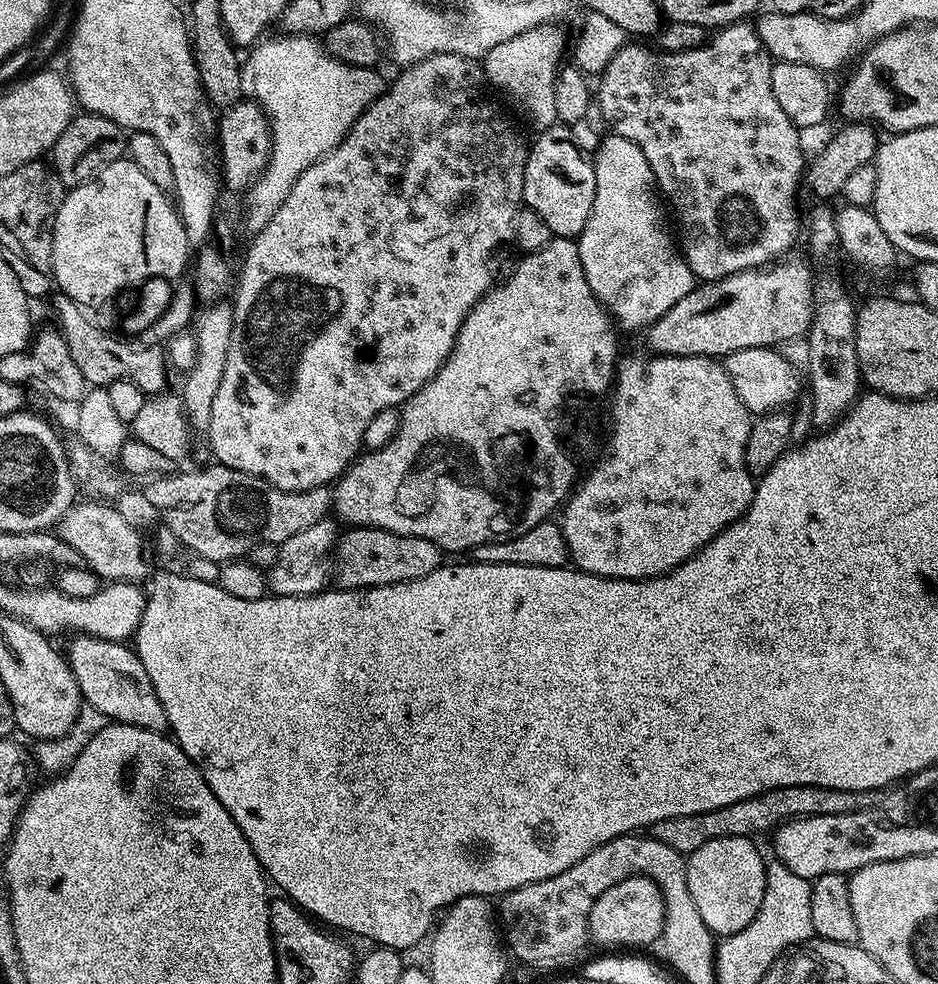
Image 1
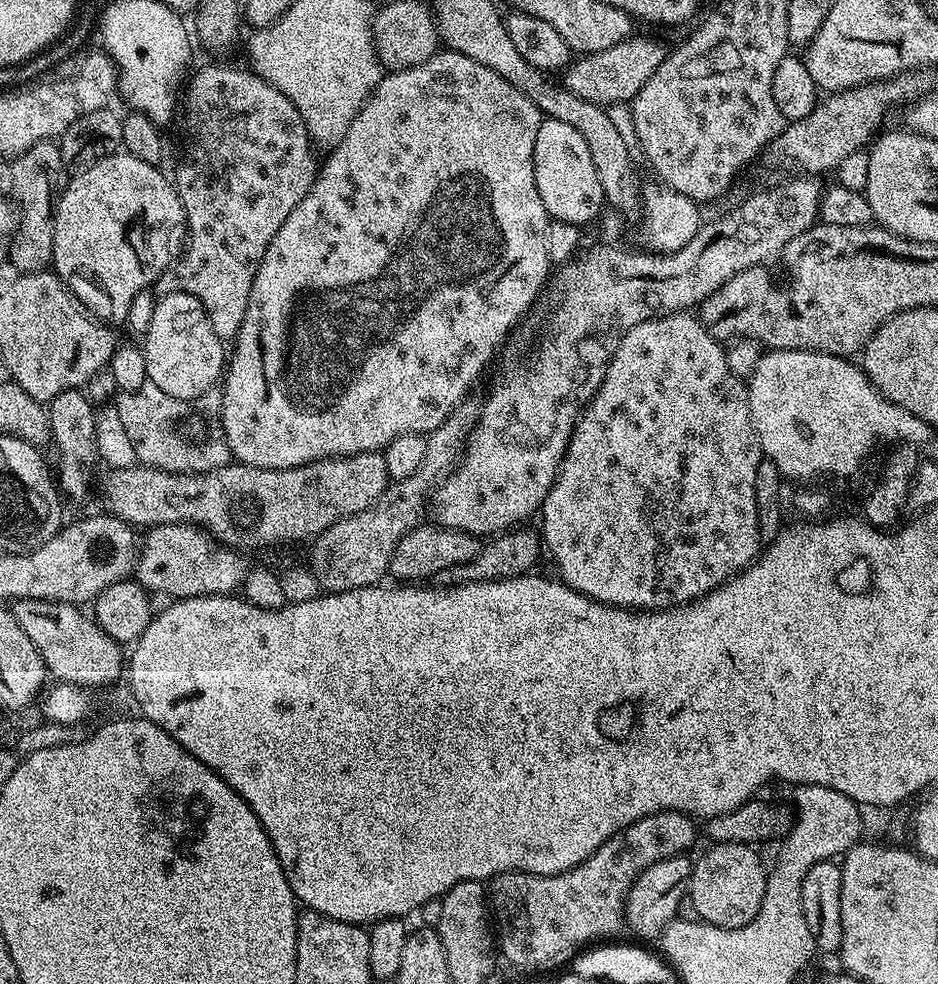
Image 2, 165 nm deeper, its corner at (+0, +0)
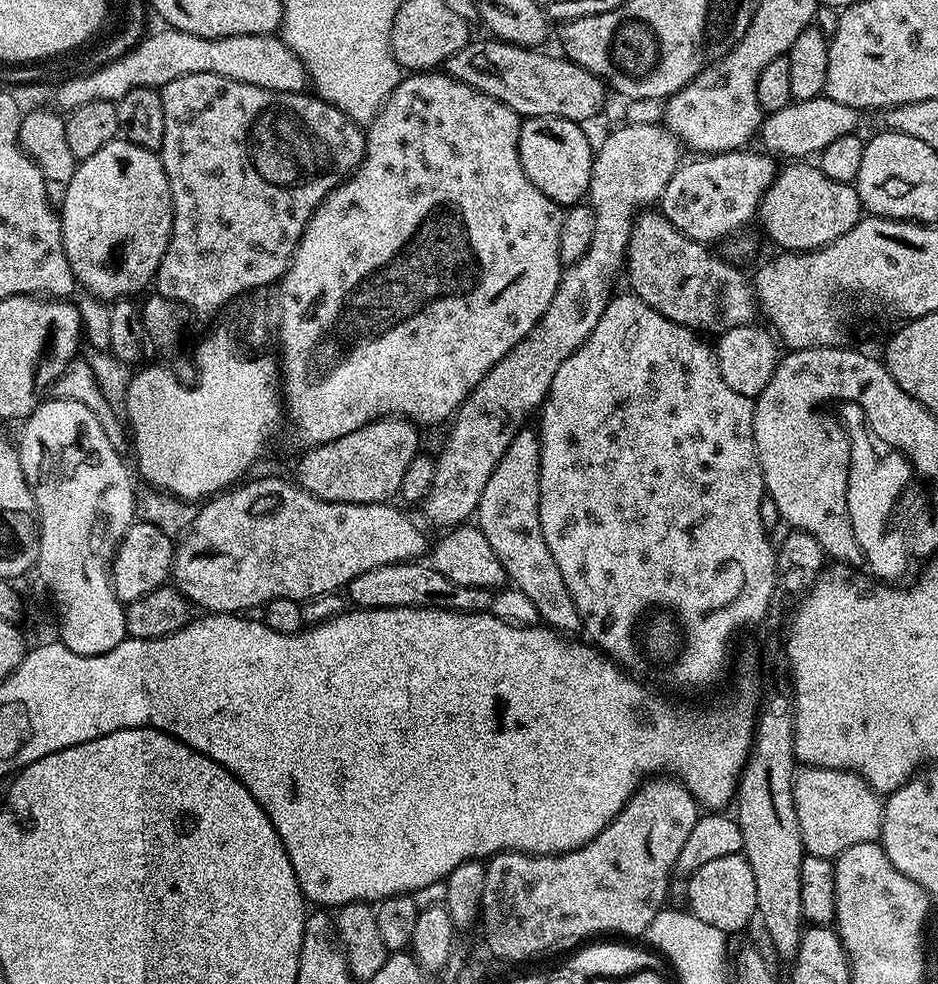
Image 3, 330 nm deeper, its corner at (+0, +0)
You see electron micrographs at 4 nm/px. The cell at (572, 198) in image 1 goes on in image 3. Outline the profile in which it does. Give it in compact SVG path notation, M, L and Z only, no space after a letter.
M530 116L520 126L518 150L530 182L534 182L546 198L561 206L579 204L588 195L594 144L580 128L583 127L577 121L557 116Z

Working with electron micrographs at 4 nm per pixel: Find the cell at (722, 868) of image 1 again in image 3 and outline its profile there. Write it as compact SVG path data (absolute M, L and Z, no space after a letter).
M743 854L714 858L714 862L698 866L698 870L687 877L686 884L687 907L693 916L702 918L706 926L714 926L726 934L732 934L742 931L756 916L758 893L754 887L754 870L750 870L750 862Z

